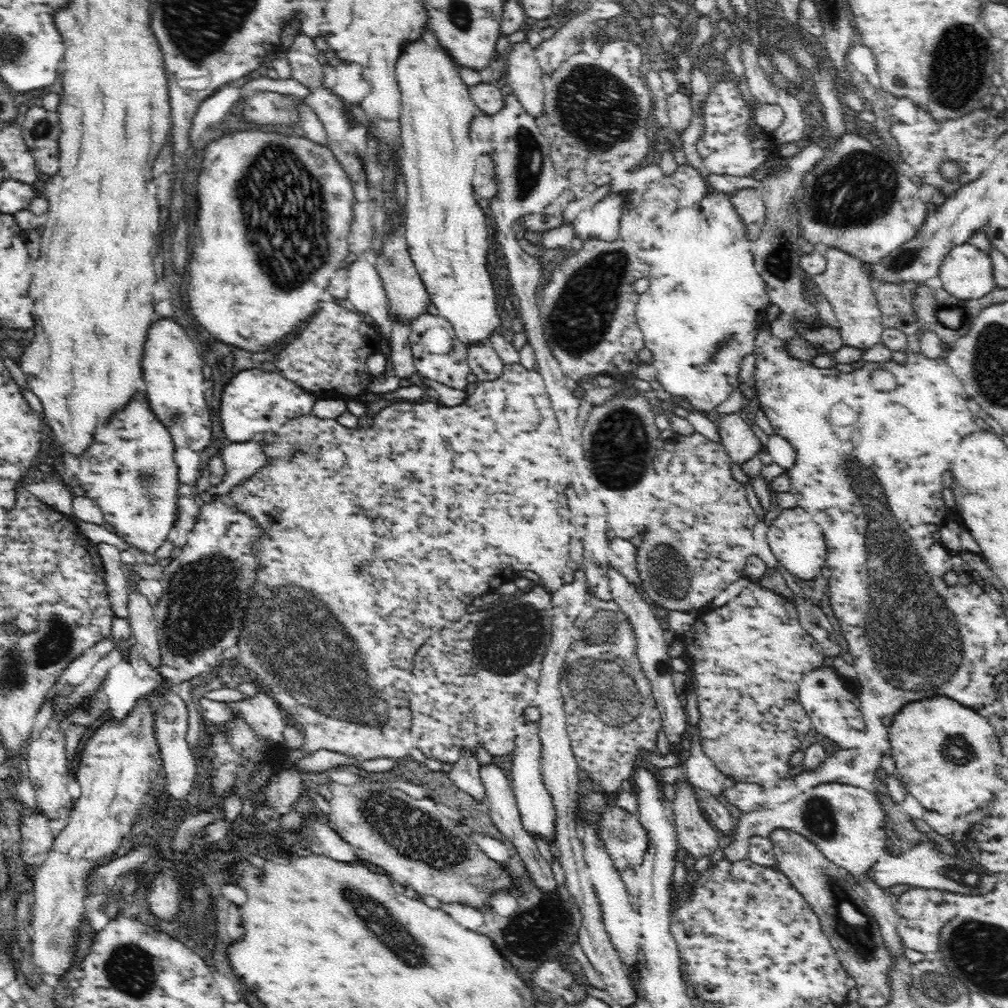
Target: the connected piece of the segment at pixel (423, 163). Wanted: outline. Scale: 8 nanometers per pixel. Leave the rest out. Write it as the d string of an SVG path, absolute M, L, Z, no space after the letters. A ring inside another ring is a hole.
M421 38L411 43L406 47L403 54L396 61L395 64L395 77L402 94L402 118L399 118L399 132L402 140L402 148L404 148L404 154L400 156L401 171L405 182L405 192L407 198L405 199L405 214L406 220L405 226L405 239L407 240L408 252L411 256L416 271L420 274L421 280L424 280L424 286L426 291L429 292L430 300L436 308L438 308L438 314L442 319L446 319L455 331L455 336L462 344L473 344L469 346L475 346L476 344L488 343L490 336L492 336L501 325L500 316L496 309L496 292L494 292L494 282L490 278L490 272L488 272L488 266L486 258L488 258L488 230L486 230L486 214L482 211L482 206L478 206L478 197L476 196L473 183L471 182L475 172L475 162L477 155L472 152L471 142L469 141L469 126L471 120L479 113L476 103L470 94L470 86L466 86L462 82L459 75L460 67L449 58L448 54L442 48L431 48Z

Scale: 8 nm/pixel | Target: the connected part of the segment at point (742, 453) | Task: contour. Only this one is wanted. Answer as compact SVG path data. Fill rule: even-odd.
M715 414L711 416L717 425L721 443L732 463L744 464L764 450L750 425L739 414Z

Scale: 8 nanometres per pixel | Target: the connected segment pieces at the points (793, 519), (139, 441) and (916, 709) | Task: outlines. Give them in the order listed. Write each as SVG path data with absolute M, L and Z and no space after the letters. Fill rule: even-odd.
M801 508L784 509L768 527L766 538L778 562L796 578L811 580L824 566L827 551L820 527Z
M137 389L137 392L133 393L133 396L134 398L130 400L130 404L128 404L126 408L114 409L113 412L106 417L106 420L102 422L100 427L93 429L94 446L90 446L90 448L78 458L78 460L80 460L80 478L76 478L76 480L78 480L80 488L86 492L86 496L97 504L97 507L101 510L102 518L105 519L105 523L110 524L110 526L114 528L114 534L116 534L118 538L122 538L126 544L130 544L130 546L136 548L138 552L154 554L154 552L161 547L163 542L167 540L166 536L168 536L169 530L172 530L172 527L178 519L178 505L176 505L176 501L179 498L179 494L177 493L177 488L181 482L178 478L178 465L174 460L175 444L172 438L170 438L168 429L164 427L160 419L156 417L155 412L151 410L151 405L147 402L146 394L142 392L142 389Z
M940 693L906 702L886 727L890 736L889 755L894 758L894 774L925 810L952 817L974 814L992 800L994 780L1004 756L996 742L996 732L978 712Z

